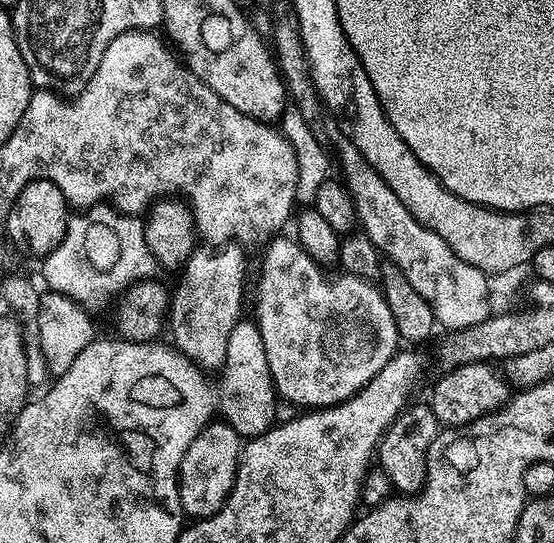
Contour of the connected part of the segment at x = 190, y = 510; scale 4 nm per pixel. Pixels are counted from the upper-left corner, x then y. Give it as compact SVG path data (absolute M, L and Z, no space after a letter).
M214 419L205 426L194 439L189 452L185 454L185 464L181 467L181 507L189 519L210 517L225 506L225 501L237 481L237 465L241 462L243 438L224 419Z

